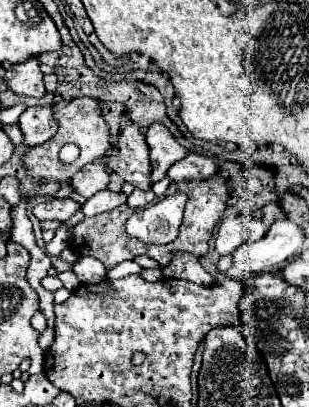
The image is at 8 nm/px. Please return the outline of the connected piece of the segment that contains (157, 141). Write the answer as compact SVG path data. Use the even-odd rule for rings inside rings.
M155 122L147 130L145 138L149 146L149 158L151 158L151 184L155 184L165 178L173 162L181 160L187 154L187 150L181 144L177 144L171 132L159 122Z

